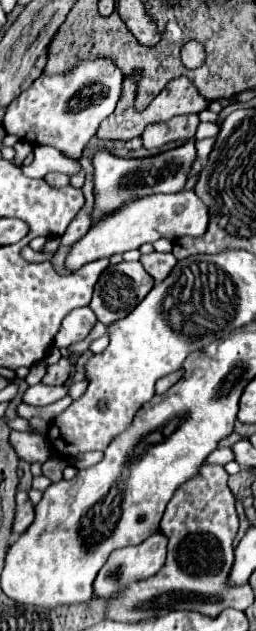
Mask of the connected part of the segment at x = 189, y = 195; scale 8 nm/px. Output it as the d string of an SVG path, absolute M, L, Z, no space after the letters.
M183 190L177 194L151 194L151 196L133 200L121 206L119 210L115 210L113 214L105 214L103 218L93 222L89 232L71 246L65 258L65 268L73 272L87 262L109 258L113 254L123 254L127 250L139 248L145 242L155 242L157 238L173 240L183 234L199 236L203 234L203 230L207 230L207 222L209 222L207 208L203 206L203 202L197 198L193 190Z

